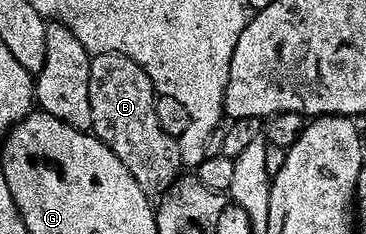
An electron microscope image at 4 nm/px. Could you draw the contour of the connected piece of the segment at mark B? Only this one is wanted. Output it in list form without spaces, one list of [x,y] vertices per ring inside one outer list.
[[[105,54],[92,59],[89,102],[93,106],[94,135],[125,162],[125,170],[133,174],[137,186],[141,186],[148,198],[166,196],[184,171],[178,139],[165,134],[161,122],[157,122],[156,99],[155,83],[137,62],[121,54]]]

